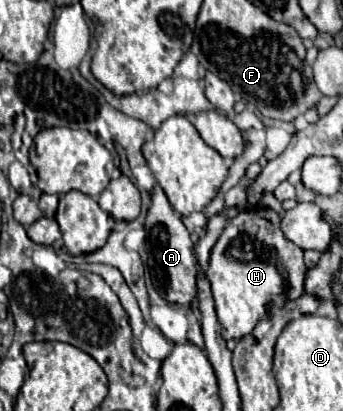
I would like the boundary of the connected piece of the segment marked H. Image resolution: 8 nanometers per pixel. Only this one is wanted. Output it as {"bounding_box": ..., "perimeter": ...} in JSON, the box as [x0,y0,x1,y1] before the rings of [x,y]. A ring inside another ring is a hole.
{"bounding_box":[205,206,305,340],"perimeter":[[[255,206],[233,216],[217,238],[205,272],[223,338],[239,340],[249,334],[255,324],[267,316],[269,300],[277,306],[285,306],[287,300],[297,300],[303,294],[305,274],[303,250],[283,236],[275,210]]]}

